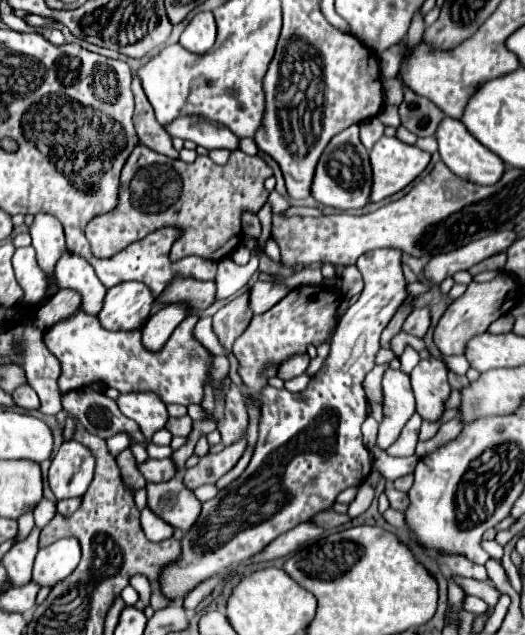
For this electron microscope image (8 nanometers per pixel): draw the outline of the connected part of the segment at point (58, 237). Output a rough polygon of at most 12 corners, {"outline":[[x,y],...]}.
{"outline":[[36,214],[30,226],[46,296],[58,292],[54,266],[66,252],[60,222]]}

